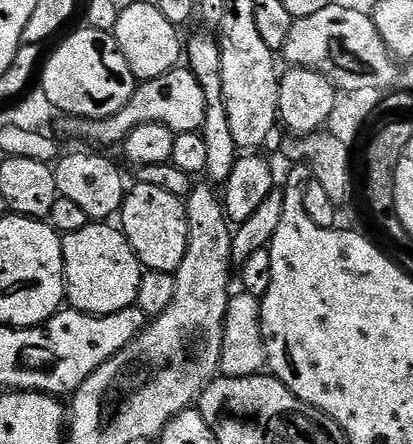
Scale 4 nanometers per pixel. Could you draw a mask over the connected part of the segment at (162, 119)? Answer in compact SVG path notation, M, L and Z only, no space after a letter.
M177 67L166 71L166 75L158 75L158 79L139 82L128 106L109 117L101 117L99 121L72 119L67 123L68 129L76 137L84 141L93 141L93 146L119 146L134 127L142 127L146 123L165 125L171 133L198 133L204 128L206 119L206 95L202 95L202 86L187 67Z

